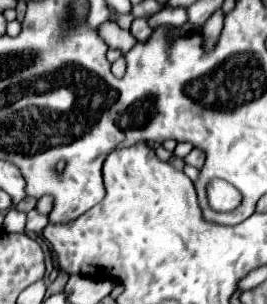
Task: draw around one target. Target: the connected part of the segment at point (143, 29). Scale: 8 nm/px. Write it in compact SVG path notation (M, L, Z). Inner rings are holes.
M142 17L134 19L130 27L130 32L137 41L142 42L151 36L153 29L148 25L146 18Z

